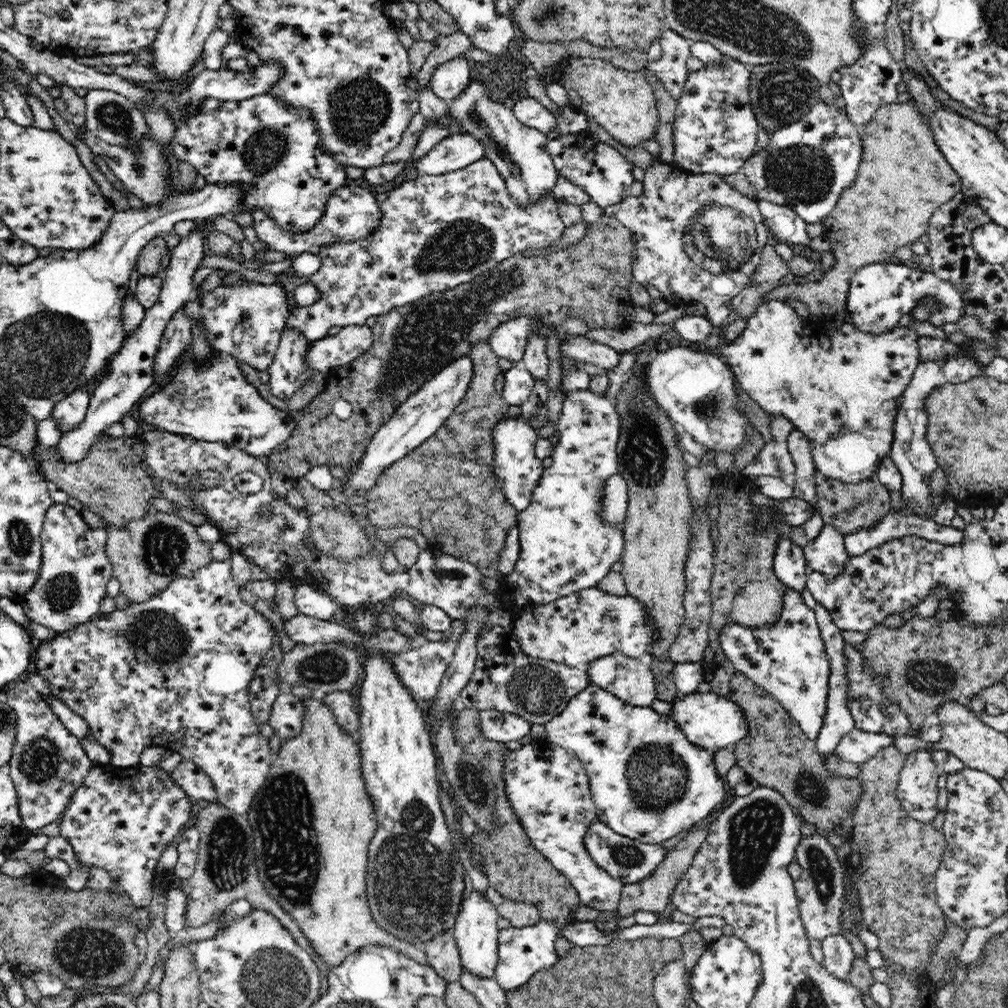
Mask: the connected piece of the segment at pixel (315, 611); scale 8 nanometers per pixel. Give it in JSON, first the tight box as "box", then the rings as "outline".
{"box":[295,584,343,621],"outline":[[[303,584],[296,587],[295,603],[301,614],[324,621],[338,620],[343,613],[329,595]]]}

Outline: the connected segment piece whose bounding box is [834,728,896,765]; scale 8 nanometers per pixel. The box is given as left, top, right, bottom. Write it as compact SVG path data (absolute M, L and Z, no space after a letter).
M855 728L841 738L834 753L842 760L861 765L868 759L874 758L874 754L878 754L882 748L893 746L895 737L884 733L869 733Z

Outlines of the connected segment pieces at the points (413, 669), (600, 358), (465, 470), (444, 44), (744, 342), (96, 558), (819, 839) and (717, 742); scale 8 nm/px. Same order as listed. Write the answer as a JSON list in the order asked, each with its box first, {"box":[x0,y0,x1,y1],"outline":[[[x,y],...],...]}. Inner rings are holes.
[{"box":[387,619,466,701],"outline":[[[454,619],[451,624],[451,630],[447,634],[446,641],[428,641],[418,649],[409,649],[404,653],[387,653],[392,661],[392,667],[404,687],[411,693],[414,698],[428,701],[436,699],[444,672],[447,666],[452,662],[455,648],[460,640],[461,634],[466,632],[464,620]]]},{"box":[560,335,621,375],"outline":[[[572,335],[560,344],[562,355],[576,358],[577,362],[598,365],[610,375],[617,368],[621,352],[610,349],[586,338],[586,335]]]},{"box":[361,341,519,580],"outline":[[[489,341],[477,343],[469,354],[474,365],[473,380],[453,413],[434,436],[384,469],[377,478],[376,486],[366,490],[361,500],[365,501],[363,506],[367,510],[369,524],[378,528],[415,528],[425,537],[424,547],[468,562],[480,570],[484,577],[499,580],[499,561],[505,546],[504,538],[510,528],[517,526],[519,512],[506,502],[501,479],[497,478],[496,470],[493,470],[494,429],[508,416],[506,402],[494,389],[496,376],[501,372],[498,367],[499,357],[493,352]]]},{"box":[416,30,471,89],"outline":[[[459,30],[454,34],[439,34],[434,39],[435,47],[428,54],[420,71],[416,72],[418,85],[421,89],[429,88],[434,70],[452,58],[461,56],[471,45],[471,38]]]},{"box":[717,300,921,483],"outline":[[[770,300],[768,302],[760,303],[754,314],[747,318],[745,329],[742,333],[732,342],[723,344],[721,343],[717,349],[719,355],[729,364],[731,371],[735,374],[736,381],[746,394],[749,394],[760,406],[773,416],[781,414],[787,418],[796,429],[803,432],[810,443],[810,450],[816,470],[822,479],[836,479],[843,483],[854,483],[873,479],[875,472],[878,470],[880,461],[889,454],[889,450],[894,438],[893,426],[895,423],[895,409],[900,403],[901,396],[904,394],[910,379],[912,378],[915,368],[919,364],[921,346],[919,336],[916,330],[912,327],[896,327],[891,331],[883,331],[882,334],[867,334],[867,332],[858,330],[856,326],[844,321],[836,321],[836,326],[832,329],[828,328],[822,330],[821,333],[814,332],[812,324],[808,318],[798,316],[798,311],[794,310],[793,306],[785,301]],[[856,434],[862,436],[862,446],[860,448],[850,448],[854,452],[844,452],[846,446],[840,446],[838,442],[846,444],[846,438],[856,438]]]},{"box":[19,503,113,634],"outline":[[[53,503],[44,518],[41,532],[43,552],[40,576],[32,590],[19,603],[29,620],[49,629],[53,634],[76,629],[76,626],[90,622],[100,612],[101,603],[106,598],[107,584],[113,578],[113,565],[104,551],[104,544],[94,539],[94,529],[82,518],[81,511],[66,504]]]},{"box":[795,832,847,941],"outline":[[[817,832],[812,836],[803,836],[795,850],[795,861],[801,866],[800,878],[795,881],[797,890],[798,912],[810,940],[821,941],[829,935],[840,935],[842,896],[847,877],[845,865],[838,861],[834,847],[828,843],[826,835]]]},{"box":[671,690,749,753],"outline":[[[714,690],[707,694],[681,694],[674,698],[671,704],[671,717],[681,727],[685,737],[696,746],[714,753],[720,748],[733,749],[734,745],[741,741],[748,732],[749,726],[741,707],[734,703],[734,700],[716,694]]]}]

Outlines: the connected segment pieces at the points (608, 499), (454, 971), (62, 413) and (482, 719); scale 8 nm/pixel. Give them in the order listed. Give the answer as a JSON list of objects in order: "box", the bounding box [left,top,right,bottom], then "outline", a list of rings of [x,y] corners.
[{"box":[598,474,629,529],"outline":[[[610,474],[602,484],[602,494],[599,495],[598,516],[616,529],[622,529],[629,503],[628,487],[620,474]]]},{"box":[425,932,462,984],"outline":[[[452,932],[438,933],[432,941],[427,942],[425,948],[426,962],[434,972],[438,973],[447,984],[459,980],[462,963]]]},{"box":[50,389,91,434],"outline":[[[78,389],[54,405],[50,417],[58,423],[58,432],[64,434],[72,431],[87,414],[91,395],[86,389]]]},{"box":[478,709,532,742],"outline":[[[492,709],[479,710],[478,728],[484,738],[494,742],[520,740],[529,734],[531,726],[532,724],[517,714]]]}]

